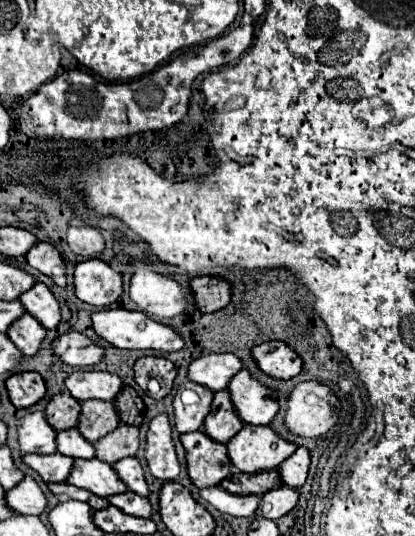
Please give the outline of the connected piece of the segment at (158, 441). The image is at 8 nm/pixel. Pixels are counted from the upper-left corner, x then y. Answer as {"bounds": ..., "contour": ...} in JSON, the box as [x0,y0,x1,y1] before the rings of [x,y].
{"bounds":[146,413,180,481],"contour":[[[166,413],[150,421],[146,435],[146,459],[150,473],[162,481],[174,481],[180,473],[180,461],[172,441],[172,423]]]}

